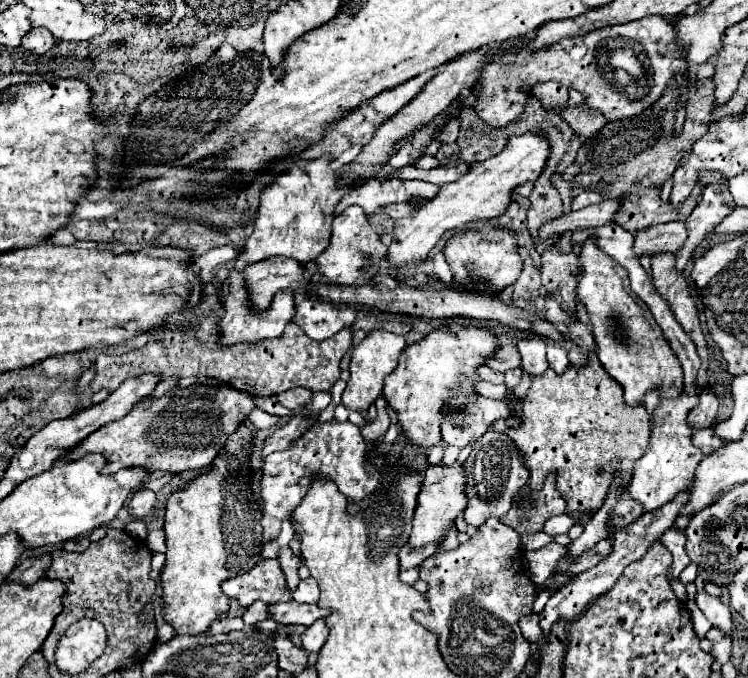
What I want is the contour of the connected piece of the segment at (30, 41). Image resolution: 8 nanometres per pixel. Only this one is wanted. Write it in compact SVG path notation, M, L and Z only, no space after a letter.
M38 27L30 29L22 39L22 47L32 53L38 53L38 55L52 49L54 43L56 43L56 37L52 37L46 29L38 29Z

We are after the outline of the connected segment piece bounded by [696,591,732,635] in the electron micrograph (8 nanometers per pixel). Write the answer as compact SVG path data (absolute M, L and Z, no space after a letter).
M700 591L698 597L698 607L700 611L706 615L706 619L712 623L712 627L722 629L726 635L732 635L732 613L730 609L718 599L718 597L710 597L706 591Z

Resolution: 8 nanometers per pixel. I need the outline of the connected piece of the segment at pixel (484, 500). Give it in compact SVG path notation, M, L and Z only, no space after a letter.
M488 431L474 445L472 453L464 463L464 473L468 475L468 487L464 493L468 495L468 507L464 511L466 525L480 527L488 515L502 517L510 507L516 491L528 483L528 469L520 461L520 453L506 433Z

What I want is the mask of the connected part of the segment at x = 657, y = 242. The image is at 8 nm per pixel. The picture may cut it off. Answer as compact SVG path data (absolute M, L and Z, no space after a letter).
M662 223L652 225L644 231L636 231L634 241L634 253L640 257L644 253L660 253L660 251L672 251L676 253L682 249L684 241L688 239L686 223Z

